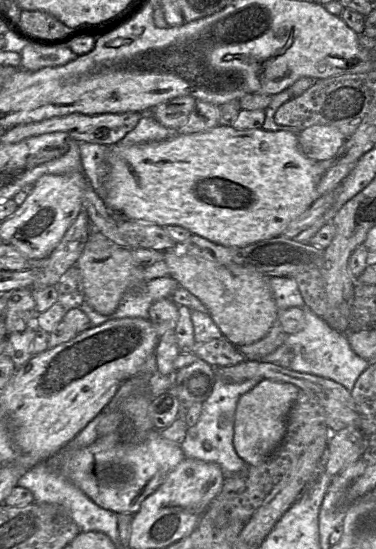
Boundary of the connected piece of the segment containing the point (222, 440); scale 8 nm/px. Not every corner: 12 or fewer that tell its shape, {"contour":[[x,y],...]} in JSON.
{"contour":[[216,378],[185,457],[218,464],[225,478],[247,466],[233,446],[240,396],[263,379]]}

